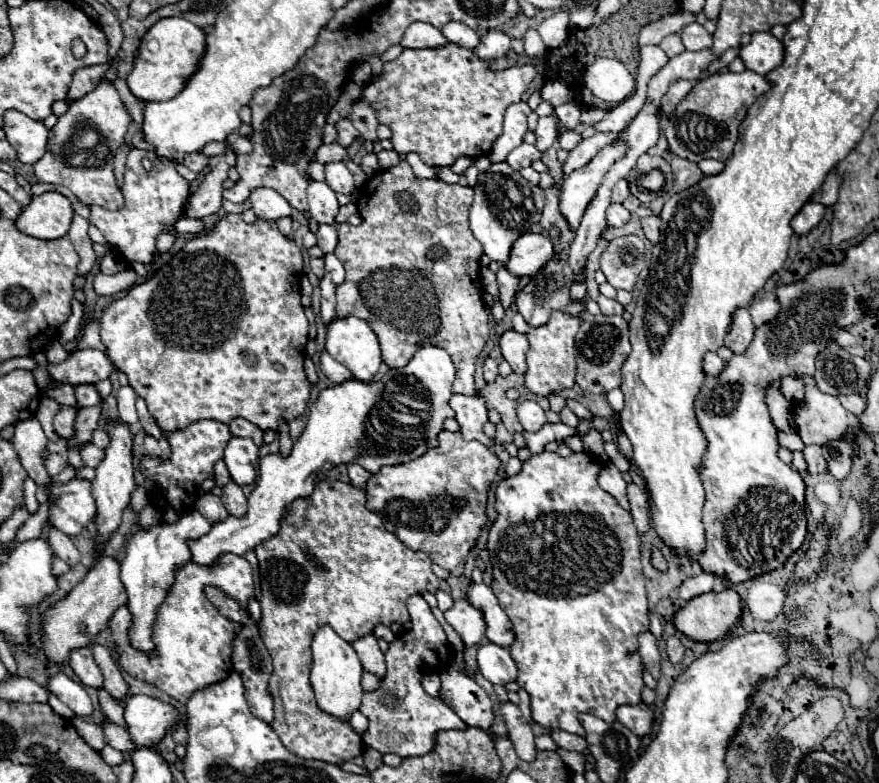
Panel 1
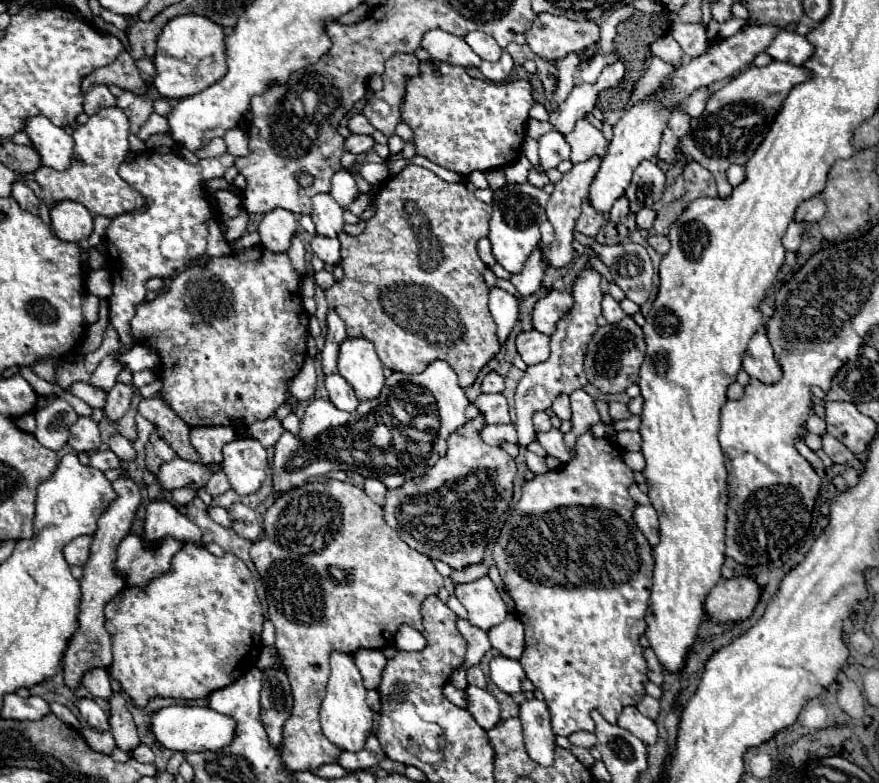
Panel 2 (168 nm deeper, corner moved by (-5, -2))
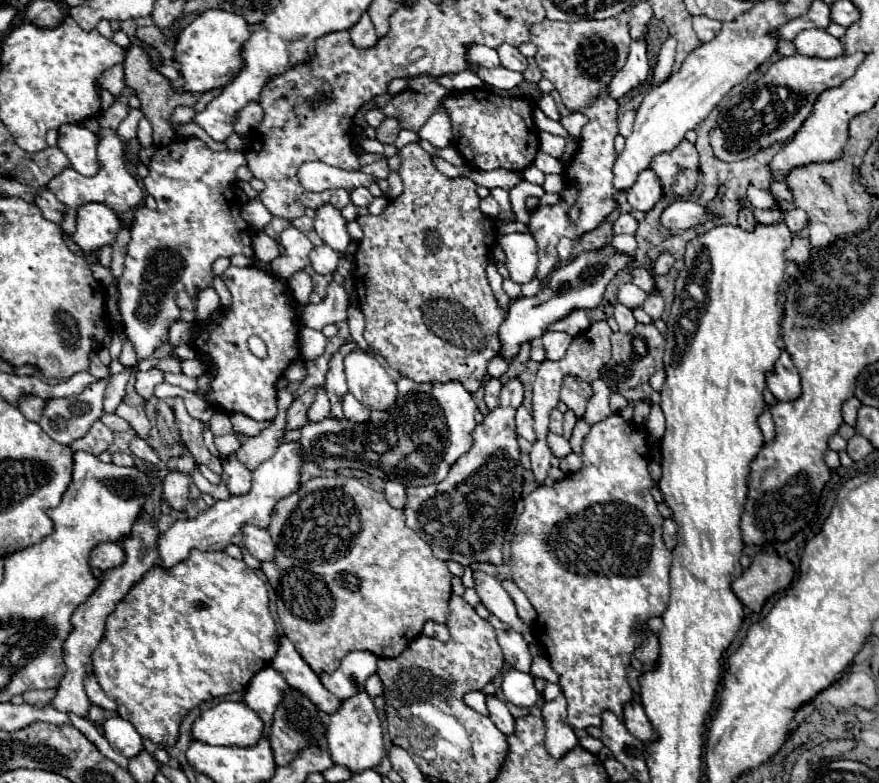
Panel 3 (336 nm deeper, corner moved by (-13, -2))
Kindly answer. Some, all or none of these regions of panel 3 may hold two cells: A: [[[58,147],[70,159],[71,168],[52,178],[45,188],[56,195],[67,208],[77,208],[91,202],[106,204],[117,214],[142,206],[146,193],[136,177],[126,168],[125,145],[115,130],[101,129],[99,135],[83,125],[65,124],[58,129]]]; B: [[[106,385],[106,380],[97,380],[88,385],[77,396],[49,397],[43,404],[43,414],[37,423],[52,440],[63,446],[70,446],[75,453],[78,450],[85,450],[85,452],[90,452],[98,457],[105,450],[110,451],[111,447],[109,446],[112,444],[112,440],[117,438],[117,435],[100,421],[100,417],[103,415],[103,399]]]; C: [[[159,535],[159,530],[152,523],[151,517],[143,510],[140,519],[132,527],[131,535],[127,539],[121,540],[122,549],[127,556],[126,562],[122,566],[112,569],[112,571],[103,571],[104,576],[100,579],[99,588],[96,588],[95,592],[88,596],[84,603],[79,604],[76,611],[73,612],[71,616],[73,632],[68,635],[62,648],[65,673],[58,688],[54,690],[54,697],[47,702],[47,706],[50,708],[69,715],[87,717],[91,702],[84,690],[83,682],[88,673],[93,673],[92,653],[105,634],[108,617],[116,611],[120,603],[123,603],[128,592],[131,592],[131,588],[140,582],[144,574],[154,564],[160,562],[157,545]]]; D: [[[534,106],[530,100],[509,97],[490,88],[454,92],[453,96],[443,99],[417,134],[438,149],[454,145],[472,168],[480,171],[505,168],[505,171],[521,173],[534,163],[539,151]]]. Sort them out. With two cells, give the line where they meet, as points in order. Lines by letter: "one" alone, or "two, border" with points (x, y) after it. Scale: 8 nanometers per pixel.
A: two, border (97, 135), (96, 154), (99, 167), (96, 173), (89, 176), (70, 168)
B: two, border (99, 420), (84, 435), (75, 439), (69, 445)
C: one
D: two, border (442, 102), (451, 124), (452, 144)

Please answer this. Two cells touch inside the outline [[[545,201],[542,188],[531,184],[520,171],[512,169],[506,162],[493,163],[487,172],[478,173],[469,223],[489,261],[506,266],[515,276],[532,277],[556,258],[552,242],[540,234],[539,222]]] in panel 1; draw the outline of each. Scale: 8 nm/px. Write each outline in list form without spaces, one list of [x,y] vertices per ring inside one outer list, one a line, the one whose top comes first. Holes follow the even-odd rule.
[[[506,162],[493,163],[487,172],[478,173],[474,202],[469,210],[469,223],[489,261],[505,265],[516,239],[526,233],[540,233],[539,222],[545,201],[542,188],[531,184],[520,171],[512,169]]]
[[[530,232],[516,239],[504,266],[515,276],[532,277],[554,258],[556,253],[552,242],[540,233]]]

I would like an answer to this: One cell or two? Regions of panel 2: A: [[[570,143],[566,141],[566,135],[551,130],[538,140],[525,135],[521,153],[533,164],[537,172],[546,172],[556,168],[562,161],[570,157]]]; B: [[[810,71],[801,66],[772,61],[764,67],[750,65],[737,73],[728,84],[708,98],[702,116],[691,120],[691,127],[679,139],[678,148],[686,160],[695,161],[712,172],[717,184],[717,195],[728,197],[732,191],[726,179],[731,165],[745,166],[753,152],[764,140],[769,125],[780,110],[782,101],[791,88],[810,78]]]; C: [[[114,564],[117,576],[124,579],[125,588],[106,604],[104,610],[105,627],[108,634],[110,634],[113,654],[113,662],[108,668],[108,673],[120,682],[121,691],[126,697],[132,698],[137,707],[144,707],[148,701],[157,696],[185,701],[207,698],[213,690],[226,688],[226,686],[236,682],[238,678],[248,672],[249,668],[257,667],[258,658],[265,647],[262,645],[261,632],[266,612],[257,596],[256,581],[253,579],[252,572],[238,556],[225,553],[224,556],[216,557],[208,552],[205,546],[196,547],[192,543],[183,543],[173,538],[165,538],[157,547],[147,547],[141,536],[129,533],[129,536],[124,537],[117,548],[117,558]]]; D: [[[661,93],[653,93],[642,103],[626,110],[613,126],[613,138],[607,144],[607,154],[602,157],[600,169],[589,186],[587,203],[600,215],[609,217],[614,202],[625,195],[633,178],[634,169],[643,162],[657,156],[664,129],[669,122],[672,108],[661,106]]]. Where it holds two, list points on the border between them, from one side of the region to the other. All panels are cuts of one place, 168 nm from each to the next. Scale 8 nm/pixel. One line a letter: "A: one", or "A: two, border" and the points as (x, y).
A: two, border (537, 140), (538, 162), (545, 171)
B: one
C: two, border (183, 543), (171, 558), (169, 567), (145, 587), (125, 587)
D: one

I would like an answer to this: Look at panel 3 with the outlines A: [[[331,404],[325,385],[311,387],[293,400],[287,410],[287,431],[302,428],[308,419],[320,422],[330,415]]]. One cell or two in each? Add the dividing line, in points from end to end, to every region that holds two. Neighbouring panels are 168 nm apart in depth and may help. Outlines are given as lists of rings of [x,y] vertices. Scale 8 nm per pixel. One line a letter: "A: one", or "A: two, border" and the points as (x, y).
A: two, border (317, 387), (313, 401), (307, 409), (308, 418)

